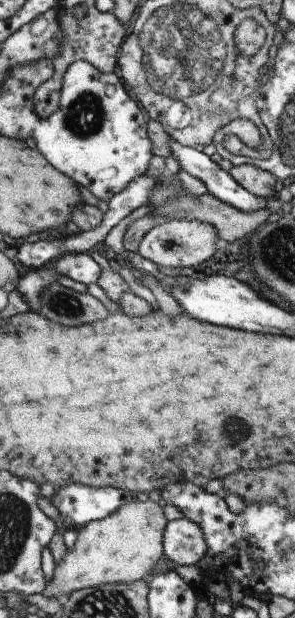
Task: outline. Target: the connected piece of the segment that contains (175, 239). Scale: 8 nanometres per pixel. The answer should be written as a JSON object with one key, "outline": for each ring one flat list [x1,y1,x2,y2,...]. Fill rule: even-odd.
{"outline":[[167,219,163,224,155,226,145,235,139,249,143,257,158,263,161,267,173,267,173,269,187,272,213,255,215,238,217,238,216,229,212,225,197,220]]}

